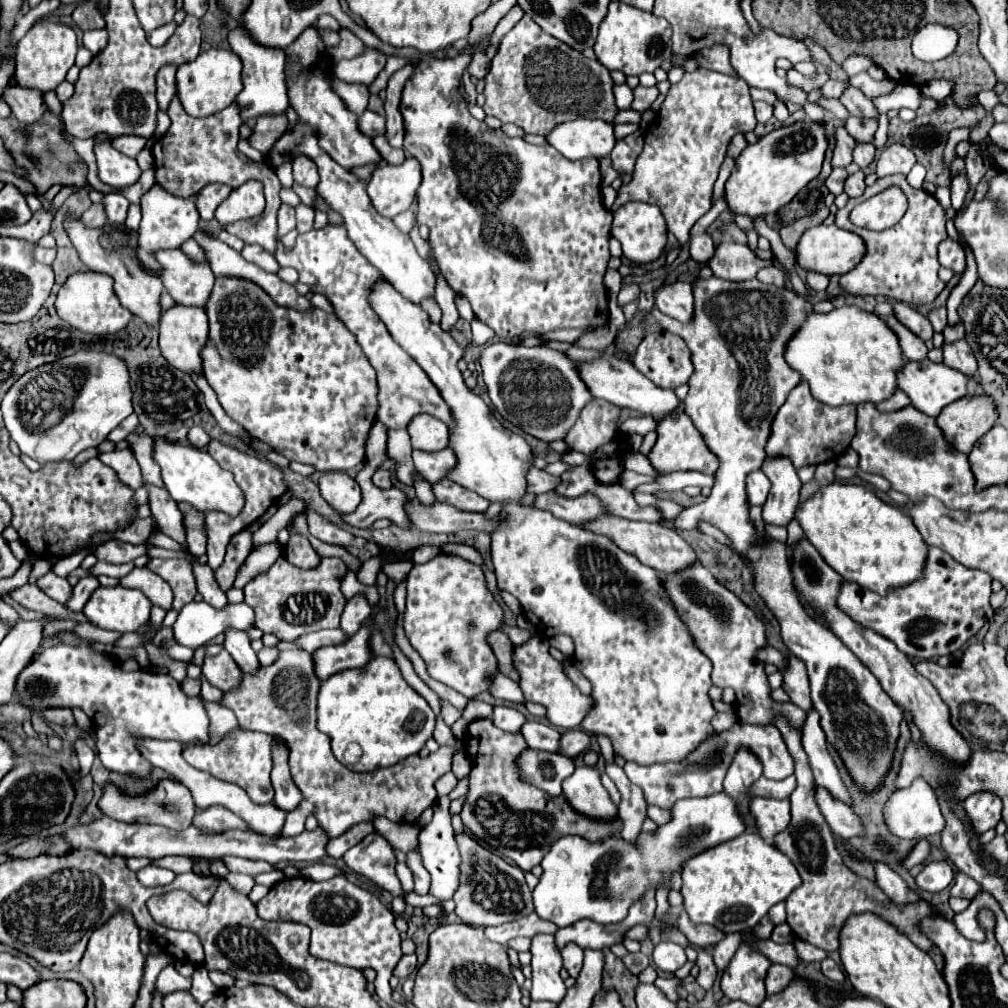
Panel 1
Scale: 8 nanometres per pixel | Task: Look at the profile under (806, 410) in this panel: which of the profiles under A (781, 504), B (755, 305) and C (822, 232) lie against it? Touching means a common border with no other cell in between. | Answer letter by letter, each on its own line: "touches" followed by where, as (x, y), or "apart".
A: touches (786, 457)
B: touches (775, 416)
C: apart

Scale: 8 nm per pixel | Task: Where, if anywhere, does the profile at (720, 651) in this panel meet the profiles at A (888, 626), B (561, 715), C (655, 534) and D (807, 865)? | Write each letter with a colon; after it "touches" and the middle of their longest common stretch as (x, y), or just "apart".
A: apart
B: apart
C: touches (677, 571)
D: touches (788, 720)

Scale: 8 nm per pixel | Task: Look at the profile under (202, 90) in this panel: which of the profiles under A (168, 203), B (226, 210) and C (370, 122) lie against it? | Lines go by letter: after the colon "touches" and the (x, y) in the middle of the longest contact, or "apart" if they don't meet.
A: apart
B: apart
C: apart

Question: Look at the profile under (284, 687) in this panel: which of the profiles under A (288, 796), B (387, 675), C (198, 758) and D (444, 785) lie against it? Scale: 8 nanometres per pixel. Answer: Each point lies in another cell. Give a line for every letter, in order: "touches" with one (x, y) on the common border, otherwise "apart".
A: touches (292, 780)
B: touches (323, 731)
C: touches (264, 732)
D: touches (436, 780)

